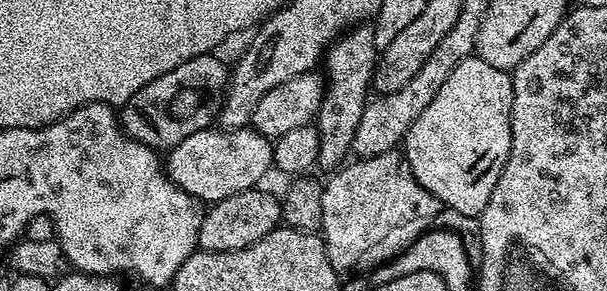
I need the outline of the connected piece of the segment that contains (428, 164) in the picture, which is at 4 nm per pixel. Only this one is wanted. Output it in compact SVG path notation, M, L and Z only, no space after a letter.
M472 55L457 63L433 101L417 116L401 142L401 149L417 183L428 189L438 199L440 206L447 208L448 205L453 212L471 219L478 218L482 213L485 203L489 203L489 195L493 195L493 187L497 187L497 179L509 155L512 107L511 73L489 67L485 59Z

